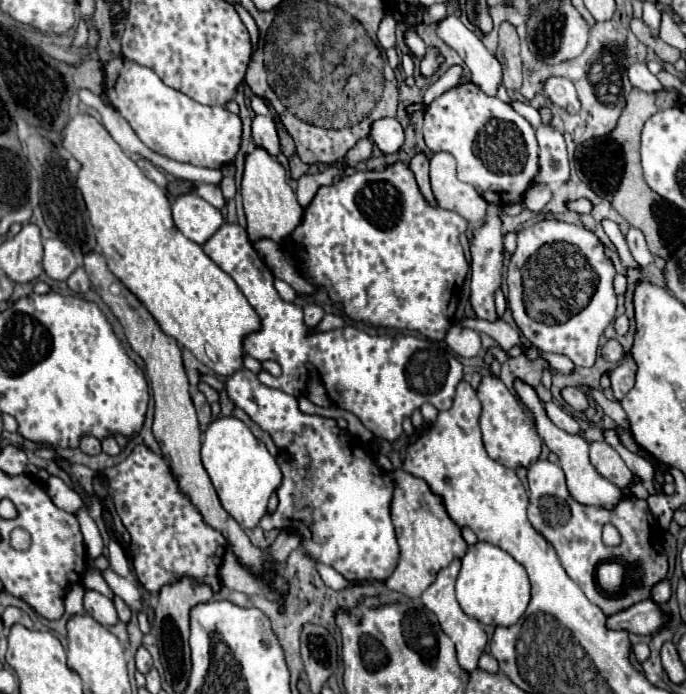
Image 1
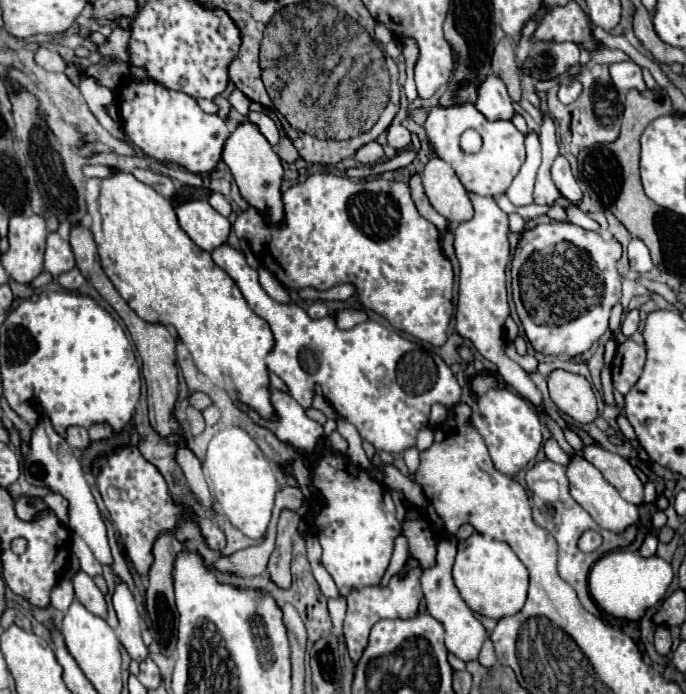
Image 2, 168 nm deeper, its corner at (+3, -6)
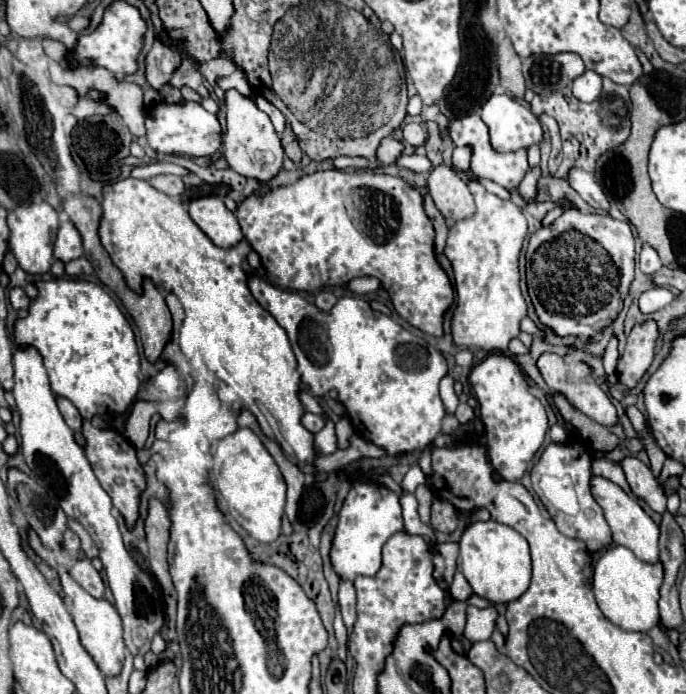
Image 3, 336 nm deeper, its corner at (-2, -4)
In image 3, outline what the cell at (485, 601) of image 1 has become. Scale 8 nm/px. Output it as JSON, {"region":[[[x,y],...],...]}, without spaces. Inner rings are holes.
{"region":[[[495,520],[471,522],[459,542],[459,568],[473,592],[491,604],[517,600],[531,582],[531,556],[527,540],[511,526]]]}

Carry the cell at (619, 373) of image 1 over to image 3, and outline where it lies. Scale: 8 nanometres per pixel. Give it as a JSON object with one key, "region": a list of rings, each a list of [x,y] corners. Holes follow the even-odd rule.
{"region":[[[645,320],[633,326],[631,334],[627,336],[625,354],[621,356],[617,364],[617,376],[623,386],[633,388],[641,380],[641,376],[647,372],[655,356],[657,336],[659,336],[659,330],[655,320]]]}

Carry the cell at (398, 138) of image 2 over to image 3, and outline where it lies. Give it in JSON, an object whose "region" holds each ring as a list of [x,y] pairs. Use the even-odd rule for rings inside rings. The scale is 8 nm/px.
{"region":[[[407,124],[403,128],[403,138],[413,146],[421,146],[425,142],[425,130],[421,128],[421,124]]]}

